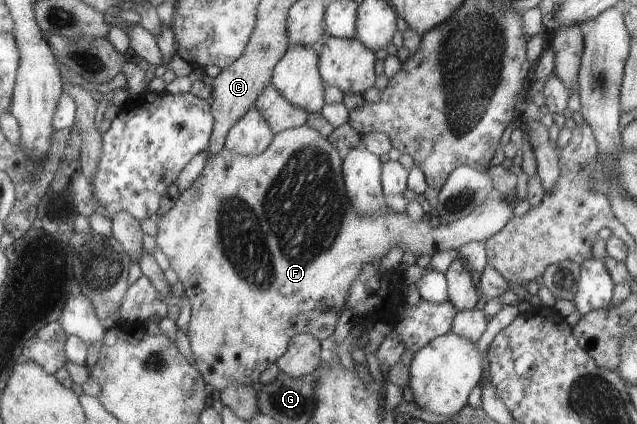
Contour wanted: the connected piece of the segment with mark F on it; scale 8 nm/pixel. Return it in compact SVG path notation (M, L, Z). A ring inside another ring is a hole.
M307 124L295 129L281 131L274 135L274 141L271 142L269 149L261 155L241 155L241 153L228 152L223 148L219 151L219 155L215 155L213 159L208 159L204 168L193 181L193 185L189 189L177 193L175 196L175 206L161 215L157 219L157 233L155 235L156 243L163 254L166 255L170 263L170 268L175 271L178 279L184 287L184 293L191 304L191 319L188 330L185 332L189 338L192 357L194 358L195 367L203 376L207 388L210 393L218 394L227 387L245 386L249 387L253 381L259 379L259 375L271 365L281 360L283 355L287 353L294 335L304 333L314 335L317 339L327 339L331 333L335 331L337 319L346 306L351 286L354 285L355 279L358 279L359 273L369 265L375 263L379 259L383 259L395 247L399 247L401 251L409 251L409 253L419 253L419 255L433 255L439 251L448 249L461 249L463 245L471 242L483 242L487 238L501 231L513 215L514 202L504 196L502 199L498 193L491 194L491 197L483 203L474 207L473 211L464 217L457 218L453 223L441 225L436 222L435 227L430 225L425 219L421 221L413 221L407 212L397 213L393 209L385 206L383 211L379 211L373 217L368 215L359 215L353 209L350 195L347 195L345 173L341 173L341 157L338 148L334 146L324 135L319 135L315 128L307 127Z

